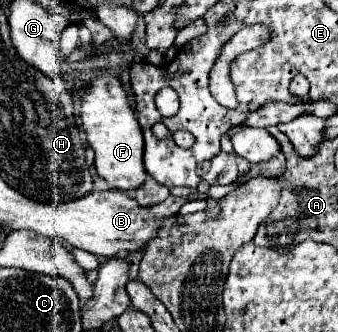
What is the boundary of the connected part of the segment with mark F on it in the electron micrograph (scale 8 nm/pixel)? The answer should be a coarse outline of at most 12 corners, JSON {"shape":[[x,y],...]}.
{"shape":[[98,73],[78,107],[110,191],[144,185],[144,137],[122,83]]}

